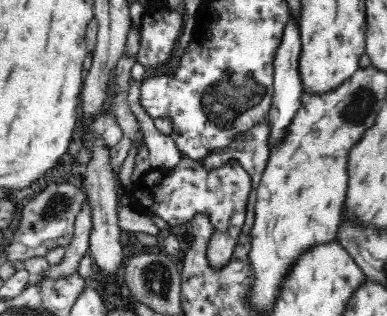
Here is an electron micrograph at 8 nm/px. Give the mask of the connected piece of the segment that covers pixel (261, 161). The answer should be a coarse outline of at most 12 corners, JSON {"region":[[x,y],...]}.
{"region":[[267,115],[199,162],[214,171],[235,160],[257,189],[270,156]]}

